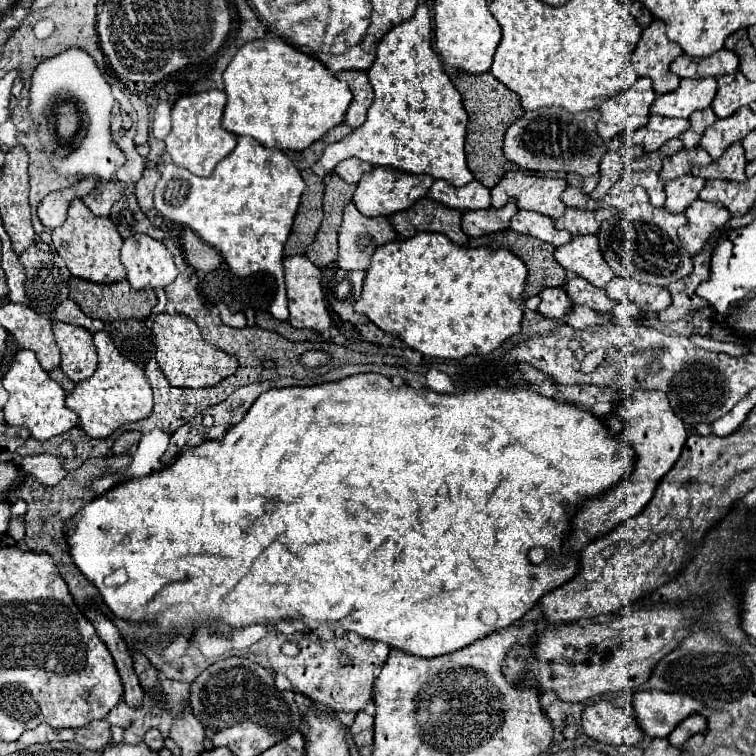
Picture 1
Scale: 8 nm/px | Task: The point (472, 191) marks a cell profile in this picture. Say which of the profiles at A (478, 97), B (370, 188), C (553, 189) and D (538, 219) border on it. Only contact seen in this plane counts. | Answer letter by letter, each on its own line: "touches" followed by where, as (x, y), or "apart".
A: touches (482, 183)
B: touches (429, 188)
C: touches (490, 198)
D: apart

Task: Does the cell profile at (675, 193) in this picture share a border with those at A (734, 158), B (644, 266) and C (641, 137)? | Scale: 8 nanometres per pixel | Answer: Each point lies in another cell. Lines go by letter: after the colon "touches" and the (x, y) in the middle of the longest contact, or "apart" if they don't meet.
A: touches (697, 176)
B: touches (671, 212)
C: apart

